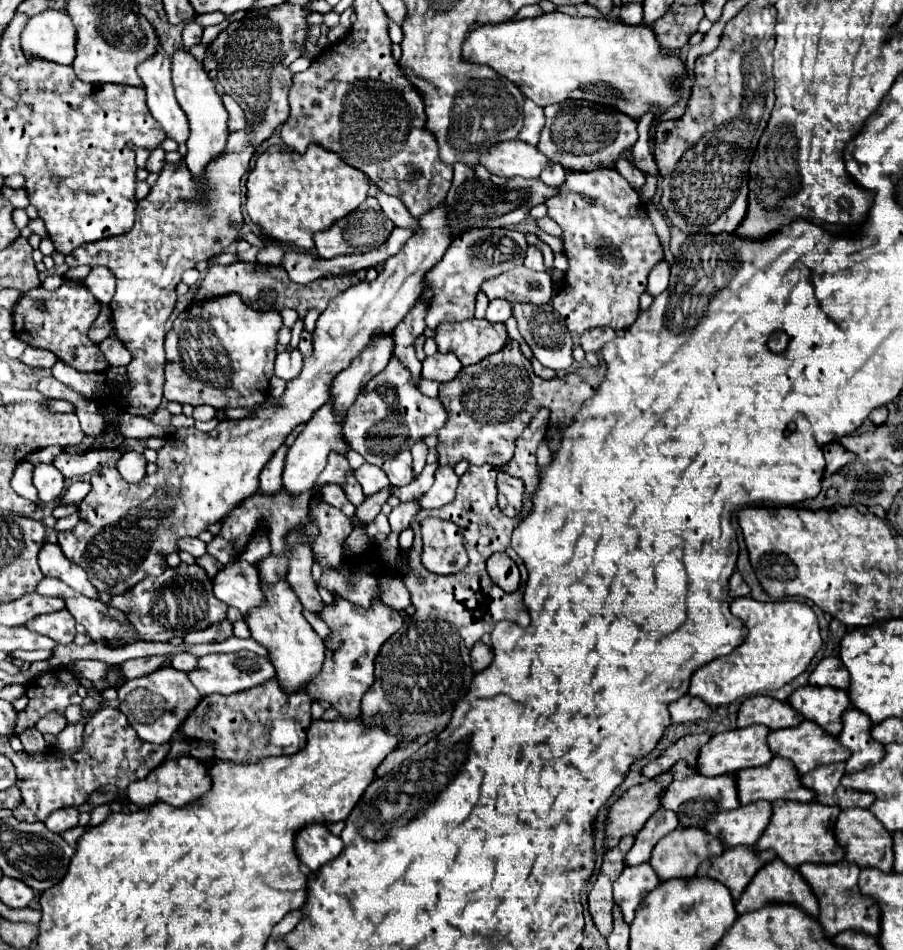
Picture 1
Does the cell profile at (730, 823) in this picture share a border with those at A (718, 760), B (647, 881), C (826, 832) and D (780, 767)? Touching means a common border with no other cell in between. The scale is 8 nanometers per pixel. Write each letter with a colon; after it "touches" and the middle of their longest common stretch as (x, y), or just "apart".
A: apart
B: apart
C: touches (767, 824)
D: touches (757, 801)

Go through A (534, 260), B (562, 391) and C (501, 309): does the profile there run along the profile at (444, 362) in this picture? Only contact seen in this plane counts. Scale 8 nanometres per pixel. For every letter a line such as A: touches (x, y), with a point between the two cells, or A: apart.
A: apart
B: touches (458, 373)
C: apart

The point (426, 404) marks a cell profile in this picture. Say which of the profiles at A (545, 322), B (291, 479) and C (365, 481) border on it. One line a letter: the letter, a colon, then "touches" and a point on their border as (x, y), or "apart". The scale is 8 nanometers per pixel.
A: apart
B: touches (343, 434)
C: touches (380, 468)

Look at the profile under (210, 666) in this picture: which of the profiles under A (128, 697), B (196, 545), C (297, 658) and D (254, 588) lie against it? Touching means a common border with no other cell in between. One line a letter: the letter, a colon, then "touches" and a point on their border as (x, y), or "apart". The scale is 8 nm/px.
A: touches (194, 685)
B: apart
C: touches (271, 665)
D: apart

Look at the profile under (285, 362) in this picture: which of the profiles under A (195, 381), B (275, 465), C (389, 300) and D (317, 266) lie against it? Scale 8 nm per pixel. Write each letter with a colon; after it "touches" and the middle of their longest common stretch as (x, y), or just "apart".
A: touches (274, 365)
B: apart
C: touches (299, 372)
D: apart

